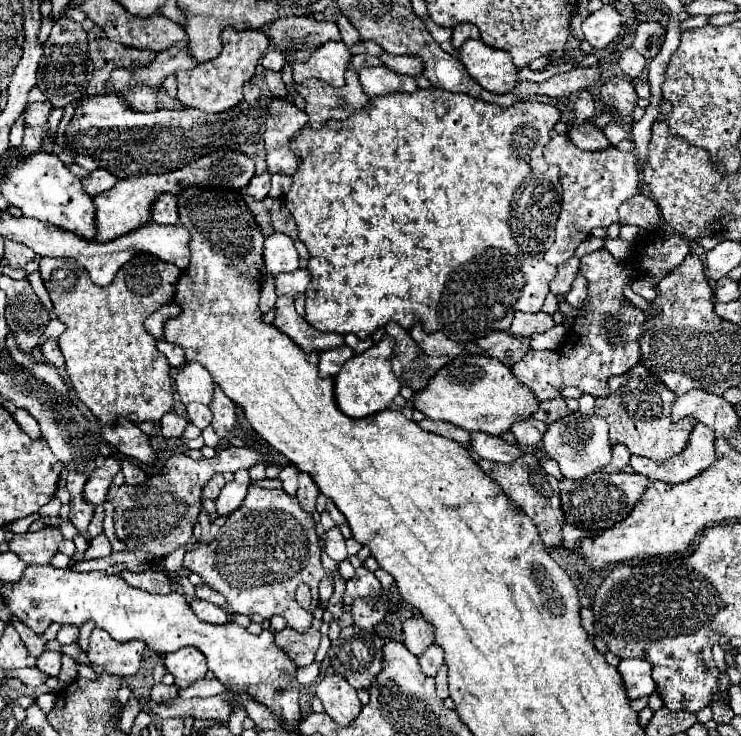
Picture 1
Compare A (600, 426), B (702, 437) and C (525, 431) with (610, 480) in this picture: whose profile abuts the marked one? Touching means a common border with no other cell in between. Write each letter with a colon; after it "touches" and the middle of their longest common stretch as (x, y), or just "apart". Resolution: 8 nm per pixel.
A: touches (582, 477)
B: touches (643, 475)
C: apart

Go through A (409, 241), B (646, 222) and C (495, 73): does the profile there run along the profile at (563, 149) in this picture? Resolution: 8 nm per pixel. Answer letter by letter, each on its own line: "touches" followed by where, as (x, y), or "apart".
A: touches (560, 203)
B: touches (622, 203)
C: apart

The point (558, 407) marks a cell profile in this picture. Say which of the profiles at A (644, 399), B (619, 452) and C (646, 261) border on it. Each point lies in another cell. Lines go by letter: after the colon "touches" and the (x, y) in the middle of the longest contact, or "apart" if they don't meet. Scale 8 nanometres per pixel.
A: apart
B: apart
C: touches (549, 398)

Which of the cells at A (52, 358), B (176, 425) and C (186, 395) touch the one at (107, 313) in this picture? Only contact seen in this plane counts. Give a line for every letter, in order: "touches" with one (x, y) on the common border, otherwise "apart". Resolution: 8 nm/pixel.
A: touches (61, 353)
B: touches (164, 415)
C: touches (174, 390)

